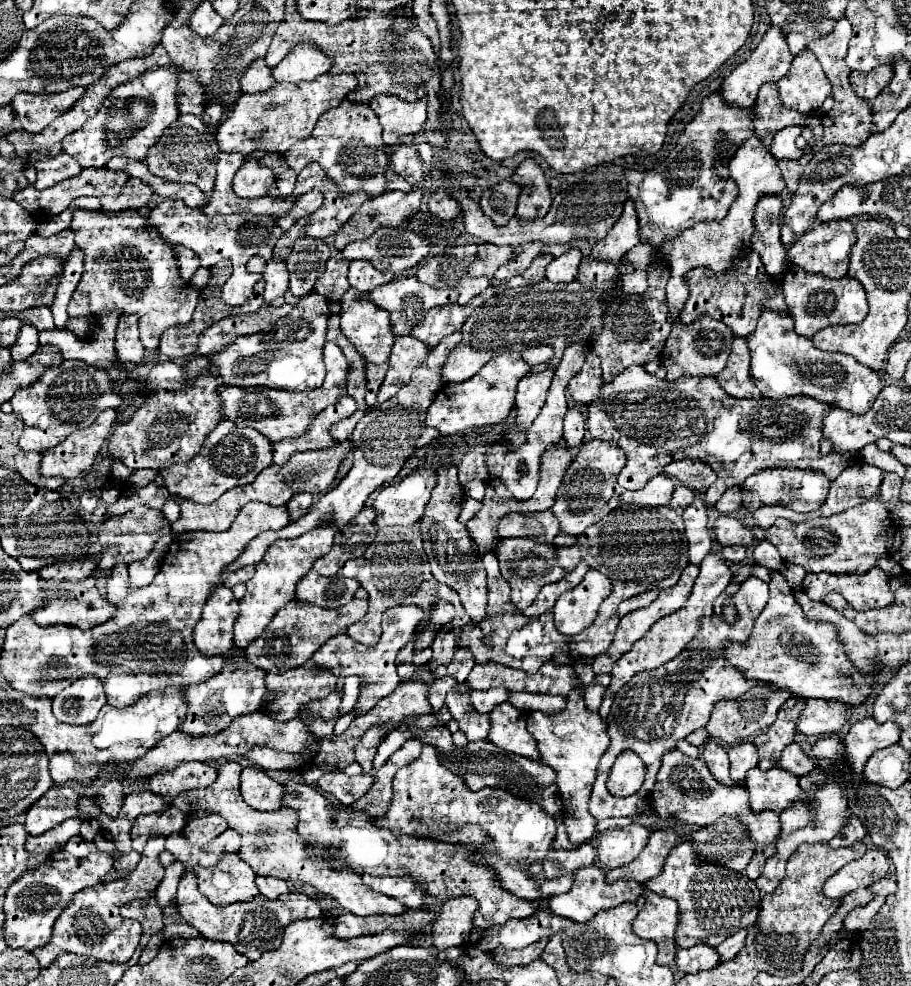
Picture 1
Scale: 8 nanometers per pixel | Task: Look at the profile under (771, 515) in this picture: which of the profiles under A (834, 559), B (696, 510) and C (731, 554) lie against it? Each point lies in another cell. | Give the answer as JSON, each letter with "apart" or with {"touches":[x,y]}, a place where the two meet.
{"A":{"touches":[776,519]},"B":"apart","C":"apart"}

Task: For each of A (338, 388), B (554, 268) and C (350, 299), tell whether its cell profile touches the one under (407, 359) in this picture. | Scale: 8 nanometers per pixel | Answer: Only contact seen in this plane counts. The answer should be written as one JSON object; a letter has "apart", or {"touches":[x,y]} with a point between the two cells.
{"A":"apart","B":"apart","C":{"touches":[391,349]}}

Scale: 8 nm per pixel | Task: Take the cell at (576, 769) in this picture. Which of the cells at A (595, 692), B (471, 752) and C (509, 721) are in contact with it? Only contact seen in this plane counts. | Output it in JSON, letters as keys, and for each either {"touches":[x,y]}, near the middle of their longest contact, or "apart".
{"A":{"touches":[589,709]},"B":{"touches":[555,782]},"C":{"touches":[532,736]}}

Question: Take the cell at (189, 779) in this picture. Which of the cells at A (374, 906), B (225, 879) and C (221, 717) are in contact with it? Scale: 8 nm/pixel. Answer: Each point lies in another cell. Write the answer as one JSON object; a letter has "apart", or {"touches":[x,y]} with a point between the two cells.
{"A":{"touches":[197,788]},"B":"apart","C":"apart"}

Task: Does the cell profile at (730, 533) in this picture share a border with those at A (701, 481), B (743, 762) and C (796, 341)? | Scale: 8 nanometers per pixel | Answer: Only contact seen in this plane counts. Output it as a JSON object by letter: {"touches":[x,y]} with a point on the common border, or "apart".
{"A":"apart","B":"apart","C":"apart"}

